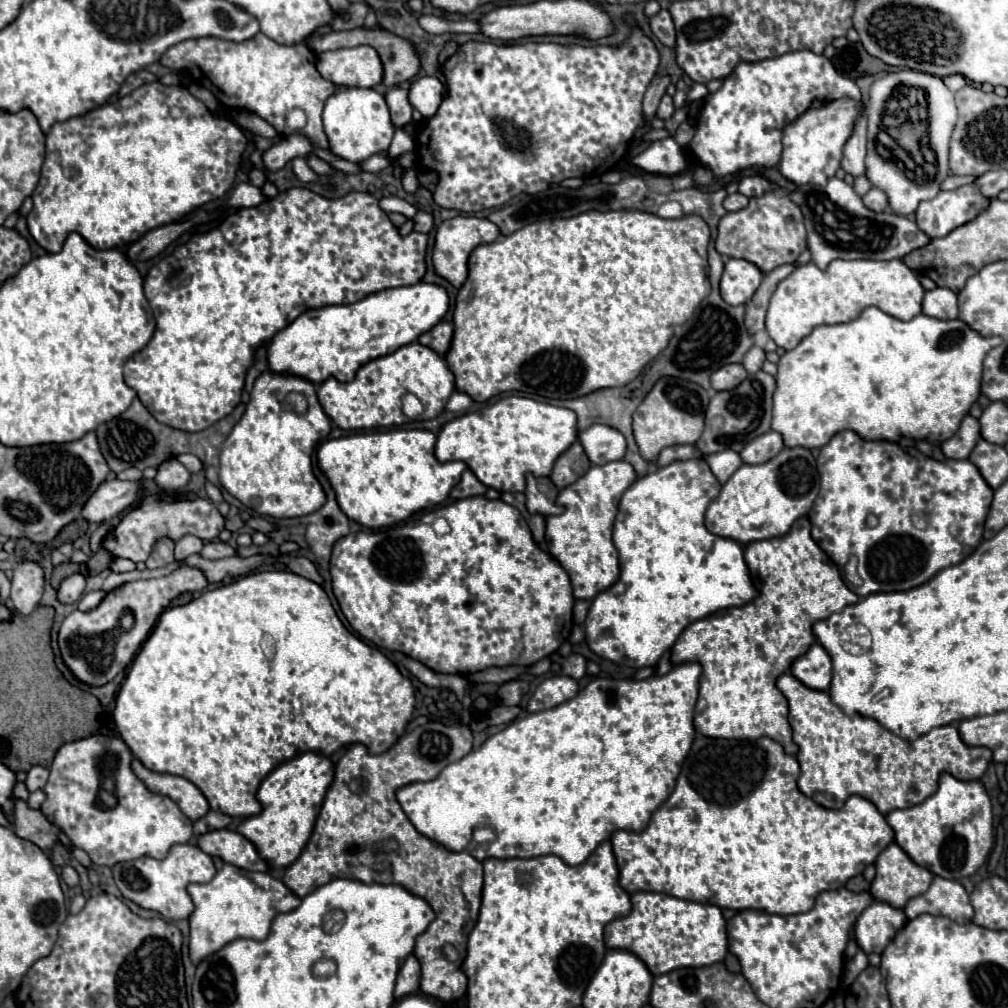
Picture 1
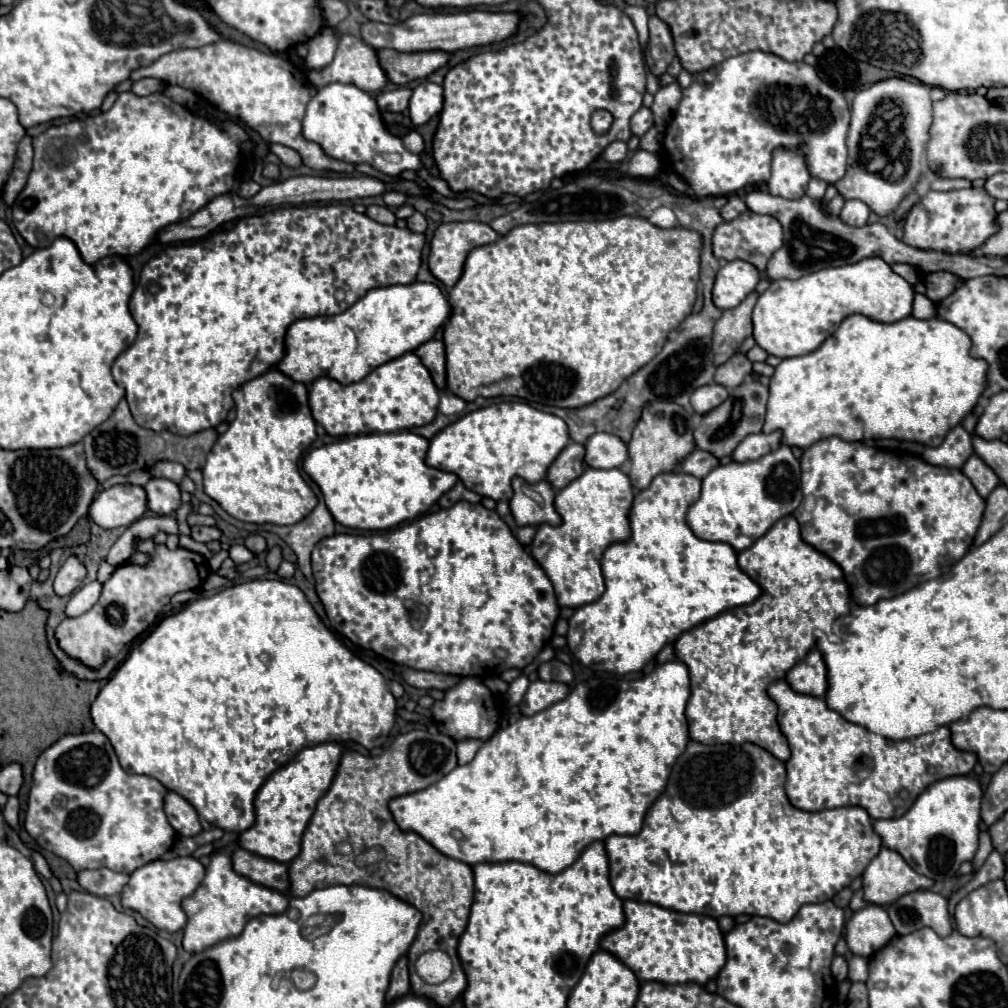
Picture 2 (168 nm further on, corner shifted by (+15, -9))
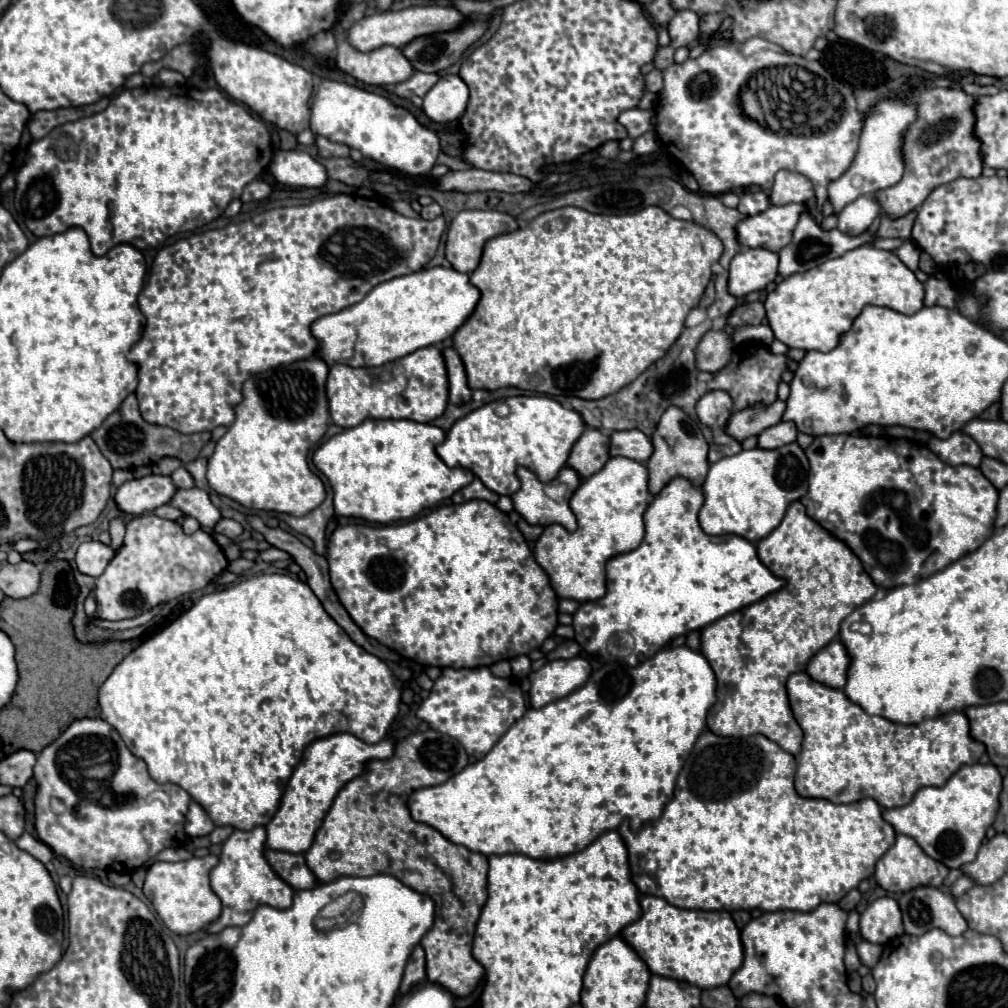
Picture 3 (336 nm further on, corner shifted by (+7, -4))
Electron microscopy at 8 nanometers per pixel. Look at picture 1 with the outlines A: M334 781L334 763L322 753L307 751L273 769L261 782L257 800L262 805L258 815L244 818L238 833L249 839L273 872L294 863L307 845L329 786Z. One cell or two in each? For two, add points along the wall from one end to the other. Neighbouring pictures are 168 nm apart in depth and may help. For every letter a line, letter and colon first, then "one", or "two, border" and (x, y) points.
A: one

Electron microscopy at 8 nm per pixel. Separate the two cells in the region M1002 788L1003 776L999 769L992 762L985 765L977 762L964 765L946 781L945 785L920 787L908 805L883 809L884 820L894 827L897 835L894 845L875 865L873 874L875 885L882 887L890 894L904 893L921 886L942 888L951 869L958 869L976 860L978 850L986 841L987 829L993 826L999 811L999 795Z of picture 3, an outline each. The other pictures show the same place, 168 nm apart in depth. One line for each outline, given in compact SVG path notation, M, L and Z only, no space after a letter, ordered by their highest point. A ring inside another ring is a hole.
M992 762L964 765L945 785L920 787L908 805L883 809L883 818L897 834L915 839L929 857L950 869L958 869L976 860L978 850L986 841L987 829L993 826L999 811L1002 788L1003 776Z
M897 834L894 845L876 863L873 878L876 880L875 885L882 887L890 894L899 894L921 886L942 888L950 870L945 863L940 863L924 853L915 839L908 835Z

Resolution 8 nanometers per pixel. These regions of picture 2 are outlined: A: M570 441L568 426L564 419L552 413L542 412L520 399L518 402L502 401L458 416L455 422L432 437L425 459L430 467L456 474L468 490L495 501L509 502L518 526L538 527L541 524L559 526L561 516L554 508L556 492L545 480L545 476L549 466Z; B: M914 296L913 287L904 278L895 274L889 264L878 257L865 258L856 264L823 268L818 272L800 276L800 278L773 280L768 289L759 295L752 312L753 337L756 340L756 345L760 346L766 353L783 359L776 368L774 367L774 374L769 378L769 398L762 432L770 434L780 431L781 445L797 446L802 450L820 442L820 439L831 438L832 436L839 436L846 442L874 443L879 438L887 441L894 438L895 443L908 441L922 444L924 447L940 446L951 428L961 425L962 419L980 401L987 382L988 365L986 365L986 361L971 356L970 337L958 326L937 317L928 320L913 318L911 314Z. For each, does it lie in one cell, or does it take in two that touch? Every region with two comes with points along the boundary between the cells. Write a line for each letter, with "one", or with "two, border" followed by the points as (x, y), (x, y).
A: two, border (544, 479), (542, 478), (532, 484), (516, 476), (510, 485), (512, 494), (509, 501)
B: two, border (910, 316), (884, 323), (861, 313), (852, 313), (815, 349), (783, 359)

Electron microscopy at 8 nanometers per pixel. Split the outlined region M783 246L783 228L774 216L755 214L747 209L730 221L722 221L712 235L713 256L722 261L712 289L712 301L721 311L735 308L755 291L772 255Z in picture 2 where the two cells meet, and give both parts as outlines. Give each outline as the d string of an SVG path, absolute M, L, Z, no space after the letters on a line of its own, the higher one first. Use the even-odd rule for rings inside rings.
M747 209L730 221L722 221L712 235L713 256L722 262L745 260L764 274L772 255L783 246L783 228L774 216L755 214Z
M745 260L722 262L715 277L712 301L721 311L735 308L755 291L761 281L761 272Z

